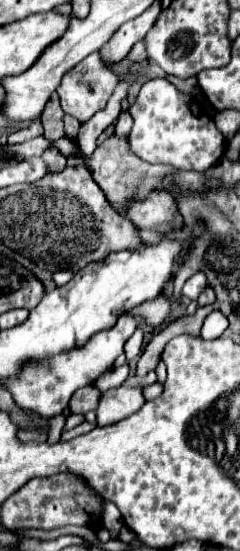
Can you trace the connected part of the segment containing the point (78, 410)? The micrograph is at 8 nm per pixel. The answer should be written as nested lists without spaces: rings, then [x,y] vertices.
[[[86,386],[78,392],[74,392],[70,400],[70,412],[72,414],[86,414],[90,410],[96,410],[96,404],[100,400],[100,390],[96,386]]]

